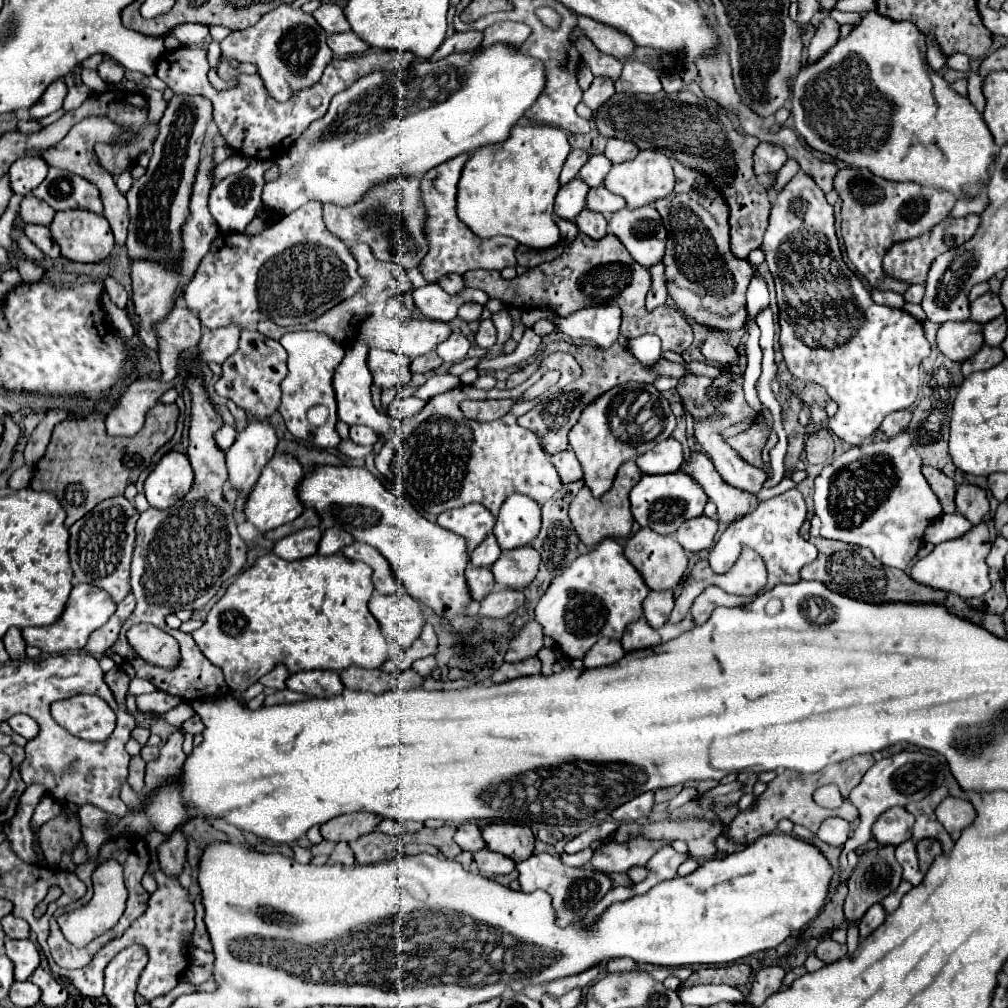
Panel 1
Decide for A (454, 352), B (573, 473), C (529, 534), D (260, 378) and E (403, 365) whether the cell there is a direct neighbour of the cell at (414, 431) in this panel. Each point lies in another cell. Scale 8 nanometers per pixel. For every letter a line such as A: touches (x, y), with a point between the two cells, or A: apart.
A: apart
B: touches (556, 470)
C: touches (519, 493)
D: apart
E: apart

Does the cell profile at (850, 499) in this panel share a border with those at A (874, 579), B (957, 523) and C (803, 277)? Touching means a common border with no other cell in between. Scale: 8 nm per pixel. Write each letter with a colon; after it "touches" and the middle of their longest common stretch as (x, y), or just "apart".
A: touches (865, 548)
B: touches (928, 525)
C: touches (859, 444)

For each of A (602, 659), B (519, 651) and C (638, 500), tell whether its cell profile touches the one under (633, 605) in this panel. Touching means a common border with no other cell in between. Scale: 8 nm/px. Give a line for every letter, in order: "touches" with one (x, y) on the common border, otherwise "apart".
A: touches (600, 640)
B: touches (541, 625)
C: apart

